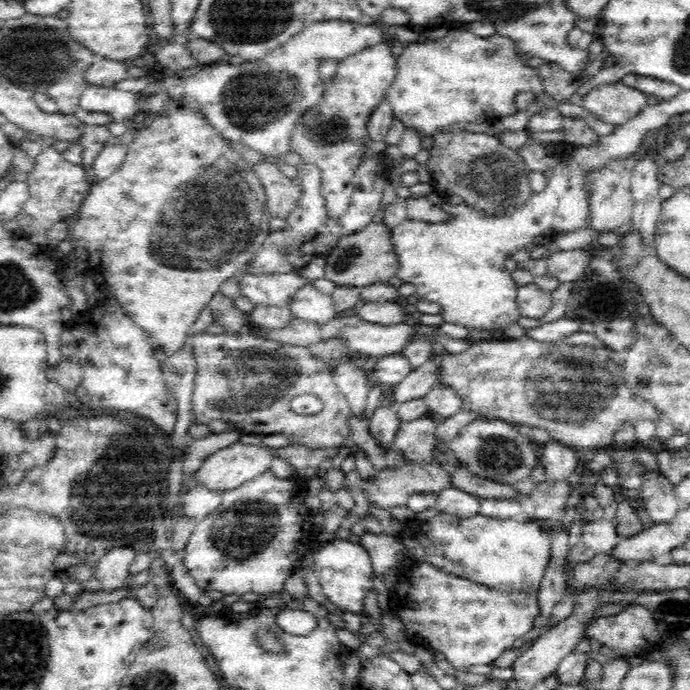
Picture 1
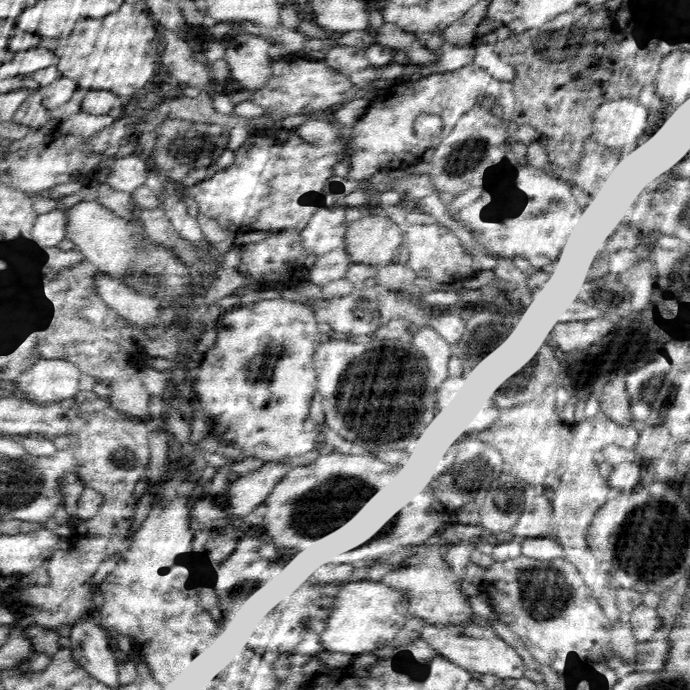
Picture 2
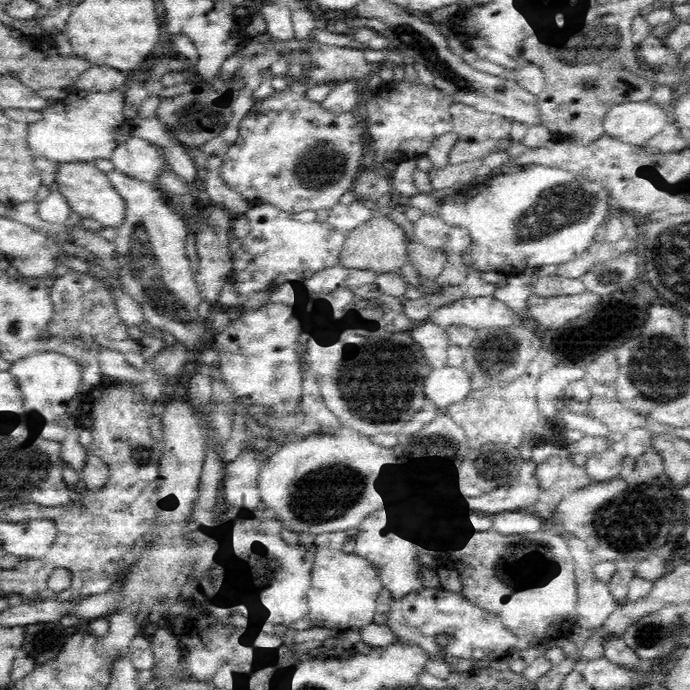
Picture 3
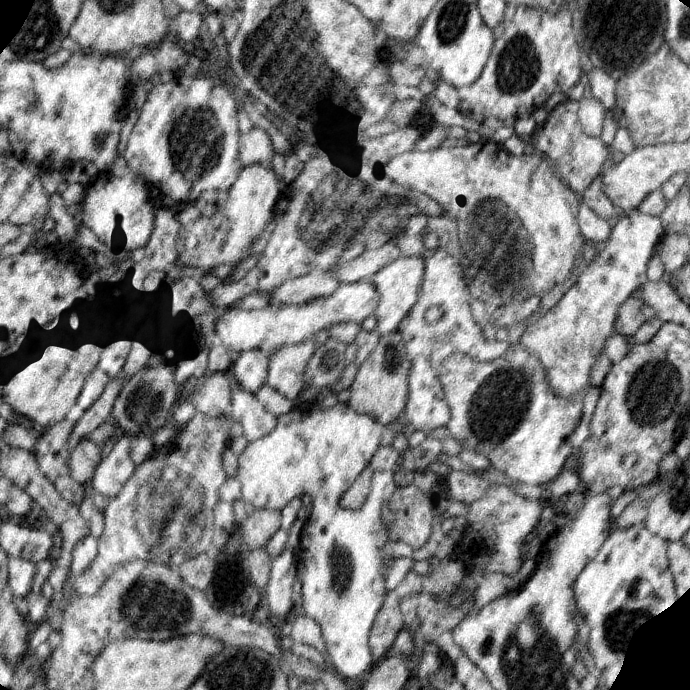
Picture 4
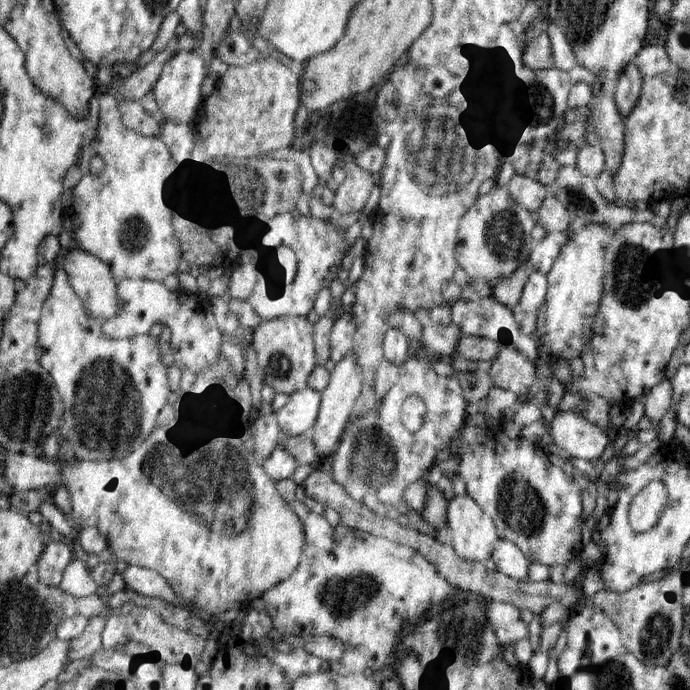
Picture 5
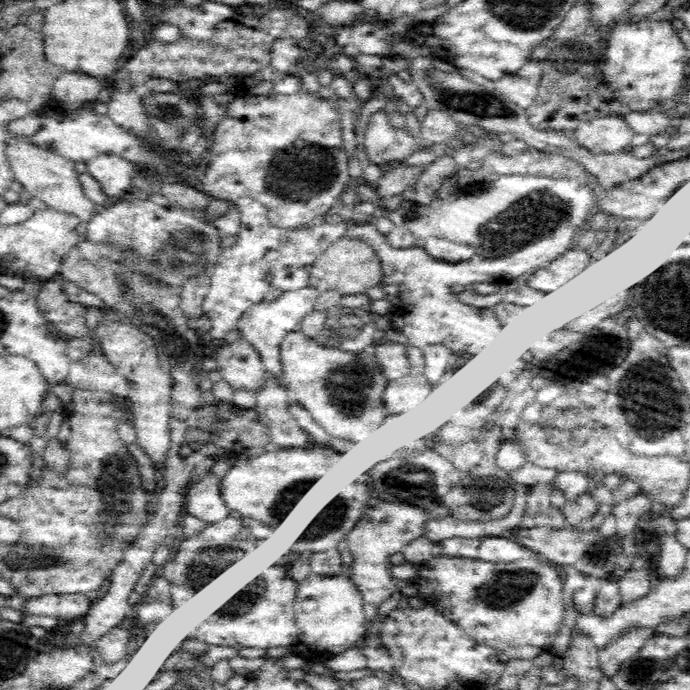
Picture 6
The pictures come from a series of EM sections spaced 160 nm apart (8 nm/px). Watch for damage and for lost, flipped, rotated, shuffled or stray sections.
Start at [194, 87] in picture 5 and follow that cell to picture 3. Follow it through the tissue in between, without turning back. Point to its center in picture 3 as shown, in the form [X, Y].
[634, 123]

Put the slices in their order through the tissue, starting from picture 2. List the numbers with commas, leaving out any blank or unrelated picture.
2, 3, 6, 4, 1, 5

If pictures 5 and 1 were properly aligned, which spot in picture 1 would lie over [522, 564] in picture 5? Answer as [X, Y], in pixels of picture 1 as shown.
[189, 537]

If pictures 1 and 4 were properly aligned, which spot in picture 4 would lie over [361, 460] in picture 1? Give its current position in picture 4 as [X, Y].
[195, 287]

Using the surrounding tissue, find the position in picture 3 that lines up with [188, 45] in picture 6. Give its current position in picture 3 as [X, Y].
[208, 39]

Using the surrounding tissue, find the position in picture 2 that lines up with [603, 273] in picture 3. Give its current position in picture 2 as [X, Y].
[608, 298]

